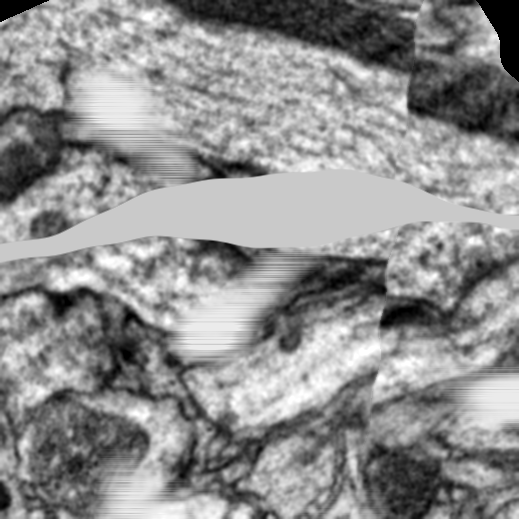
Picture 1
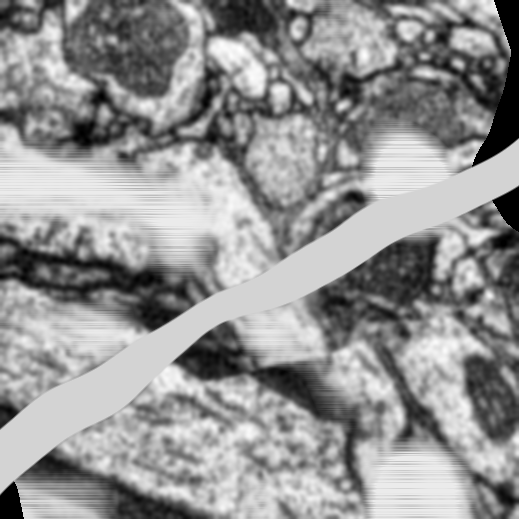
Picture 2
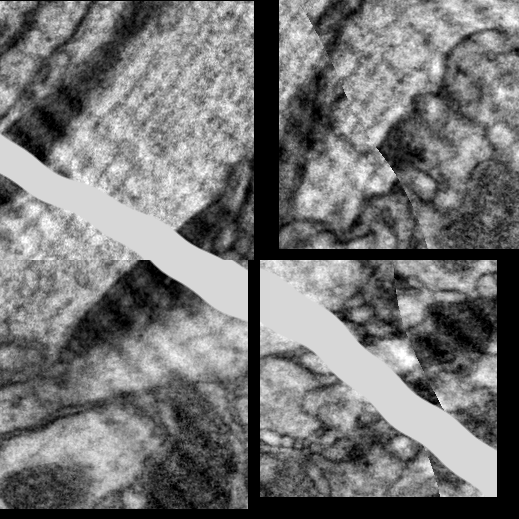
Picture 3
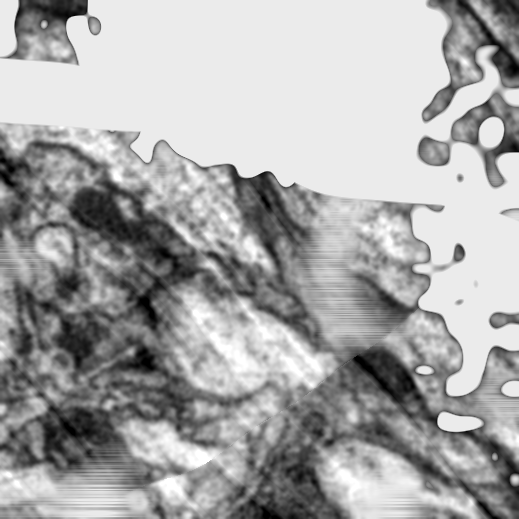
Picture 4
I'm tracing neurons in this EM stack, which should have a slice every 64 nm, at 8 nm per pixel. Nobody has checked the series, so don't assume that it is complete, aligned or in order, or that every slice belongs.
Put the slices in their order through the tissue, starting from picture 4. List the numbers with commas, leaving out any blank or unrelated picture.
4, 3, 2, 1

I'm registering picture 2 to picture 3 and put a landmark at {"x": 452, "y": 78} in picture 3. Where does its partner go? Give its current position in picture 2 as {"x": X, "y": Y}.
{"x": 0, "y": 116}

